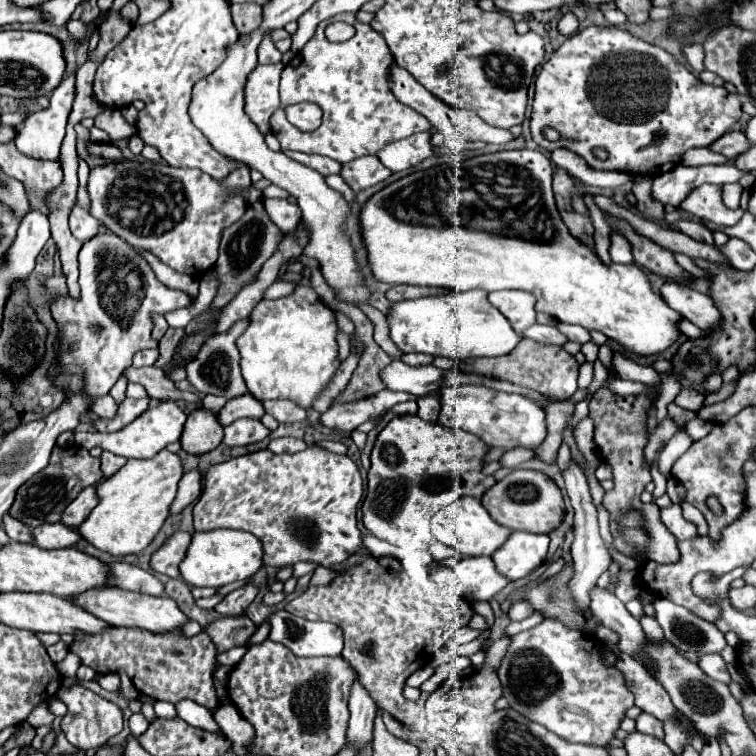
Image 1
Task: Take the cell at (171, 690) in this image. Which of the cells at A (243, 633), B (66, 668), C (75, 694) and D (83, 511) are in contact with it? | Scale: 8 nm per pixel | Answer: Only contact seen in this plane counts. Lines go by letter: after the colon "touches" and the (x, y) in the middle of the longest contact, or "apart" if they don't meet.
A: touches (212, 639)
B: touches (76, 655)
C: apart
D: apart

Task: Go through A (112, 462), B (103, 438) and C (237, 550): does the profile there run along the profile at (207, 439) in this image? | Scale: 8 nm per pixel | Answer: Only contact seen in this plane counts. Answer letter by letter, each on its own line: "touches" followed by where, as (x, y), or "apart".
A: apart
B: touches (182, 428)
C: apart

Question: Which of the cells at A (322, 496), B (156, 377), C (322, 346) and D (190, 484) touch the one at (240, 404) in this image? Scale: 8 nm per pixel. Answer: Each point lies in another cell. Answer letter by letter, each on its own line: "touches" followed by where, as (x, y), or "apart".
A: apart
B: apart
C: touches (256, 398)
D: apart

